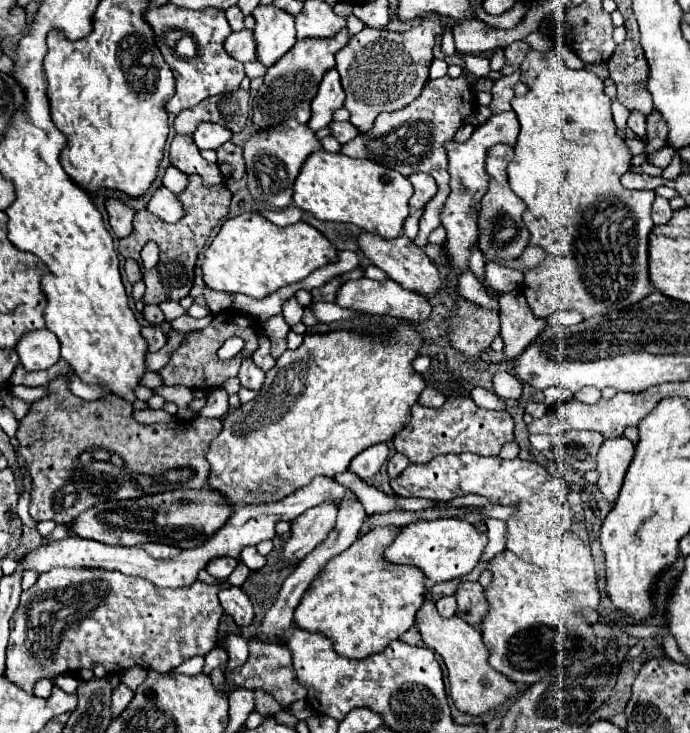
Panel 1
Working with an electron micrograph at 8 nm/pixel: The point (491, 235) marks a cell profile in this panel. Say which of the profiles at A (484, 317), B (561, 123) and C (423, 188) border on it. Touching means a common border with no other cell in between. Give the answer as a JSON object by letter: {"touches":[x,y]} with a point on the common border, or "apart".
{"A":"apart","B":{"touches":[518,196]},"C":"apart"}

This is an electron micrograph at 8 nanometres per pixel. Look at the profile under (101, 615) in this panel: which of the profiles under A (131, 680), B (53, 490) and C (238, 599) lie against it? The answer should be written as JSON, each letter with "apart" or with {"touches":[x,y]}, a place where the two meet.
{"A":{"touches":[133,666]},"B":"apart","C":{"touches":[219,600]}}

